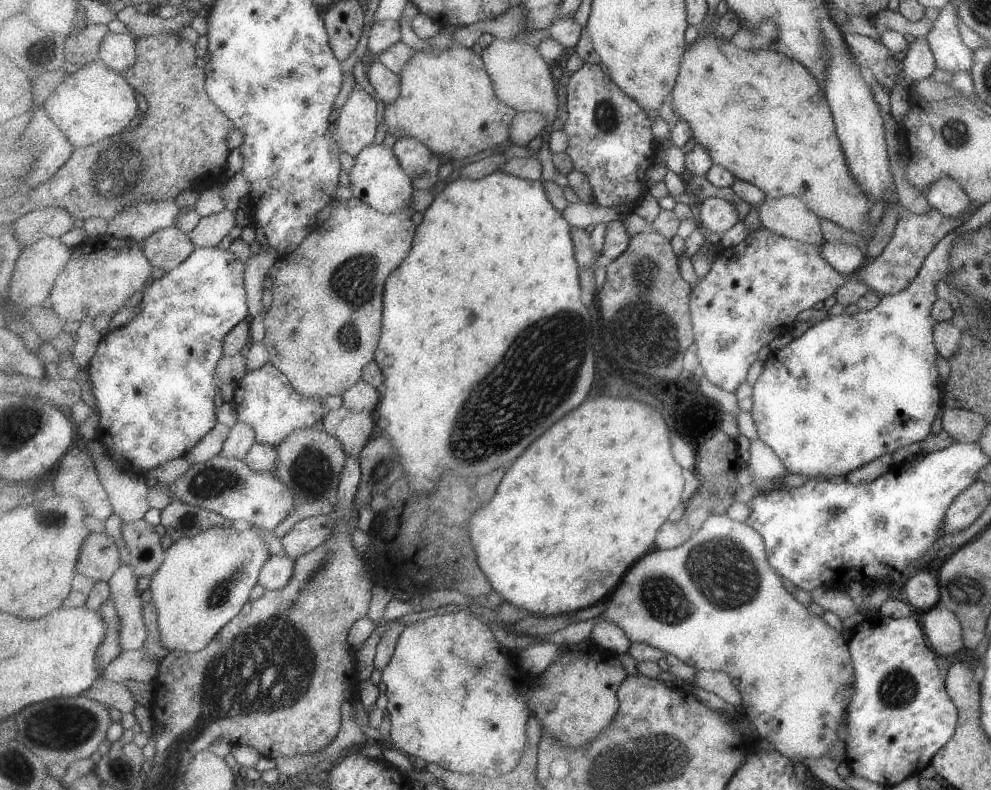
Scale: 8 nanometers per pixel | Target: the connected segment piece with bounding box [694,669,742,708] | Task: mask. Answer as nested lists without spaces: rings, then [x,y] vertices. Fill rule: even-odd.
[[[697,669],[694,686],[718,694],[734,707],[741,708],[742,692],[731,682],[732,676],[723,671],[704,671]]]

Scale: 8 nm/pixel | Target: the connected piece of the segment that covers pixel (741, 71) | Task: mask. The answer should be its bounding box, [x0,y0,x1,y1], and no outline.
[671,31,879,242]

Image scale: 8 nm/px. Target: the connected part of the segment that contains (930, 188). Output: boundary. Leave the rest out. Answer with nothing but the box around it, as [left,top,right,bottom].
[924,175,971,217]

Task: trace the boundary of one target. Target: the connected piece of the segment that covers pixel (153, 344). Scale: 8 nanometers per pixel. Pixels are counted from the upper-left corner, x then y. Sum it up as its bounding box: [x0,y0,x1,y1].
[87,247,250,478]

